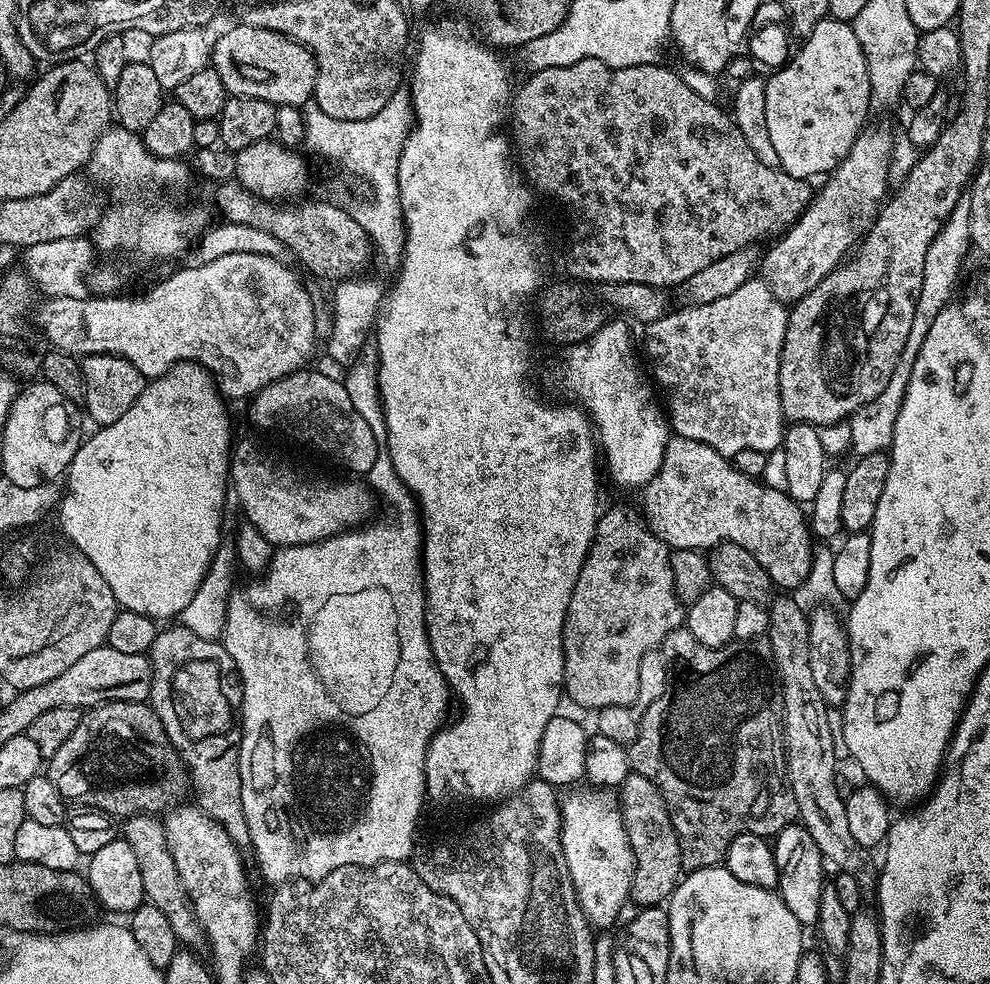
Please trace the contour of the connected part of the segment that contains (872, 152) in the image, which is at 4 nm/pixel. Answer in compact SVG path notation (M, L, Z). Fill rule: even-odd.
M865 127L854 146L850 146L850 154L846 154L841 164L823 181L824 189L813 195L811 204L779 237L781 240L769 252L763 253L758 265L759 275L779 300L795 302L810 294L810 290L842 263L872 227L872 221L890 192L888 180L894 143L890 129L872 127Z

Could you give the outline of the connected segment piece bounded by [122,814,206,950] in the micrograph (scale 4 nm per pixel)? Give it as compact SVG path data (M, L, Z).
M154 814L129 816L122 824L122 839L128 843L130 850L134 850L134 858L138 858L138 871L142 874L142 890L147 903L158 906L162 914L166 915L177 943L190 950L203 949L206 944L204 931L193 912L192 901L182 886L178 866L174 866L174 854L170 854L170 846L166 846L163 819Z

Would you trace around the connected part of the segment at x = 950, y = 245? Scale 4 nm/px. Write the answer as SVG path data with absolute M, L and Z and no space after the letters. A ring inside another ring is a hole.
M967 198L958 202L944 224L944 228L930 242L930 250L926 250L926 266L922 270L922 290L914 310L914 326L910 330L910 338L906 338L906 346L896 363L894 374L890 374L890 382L886 382L886 390L878 394L866 406L862 406L849 416L847 422L850 426L851 451L857 457L866 454L887 453L892 446L894 438L894 422L898 422L898 410L902 410L902 402L906 394L906 386L912 377L912 367L918 358L918 350L922 350L922 342L930 330L930 322L938 318L938 314L953 299L952 291L956 288L956 279L960 276L960 263L964 260L968 248L973 247L970 234L970 202Z

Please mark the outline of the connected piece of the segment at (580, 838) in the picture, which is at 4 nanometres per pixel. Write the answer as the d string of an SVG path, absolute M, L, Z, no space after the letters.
M576 786L569 792L572 793L560 800L560 841L568 863L568 877L572 880L576 901L580 903L588 923L597 929L608 930L619 918L624 903L629 903L632 876L636 872L636 859L626 834L620 798L615 791L595 786Z

